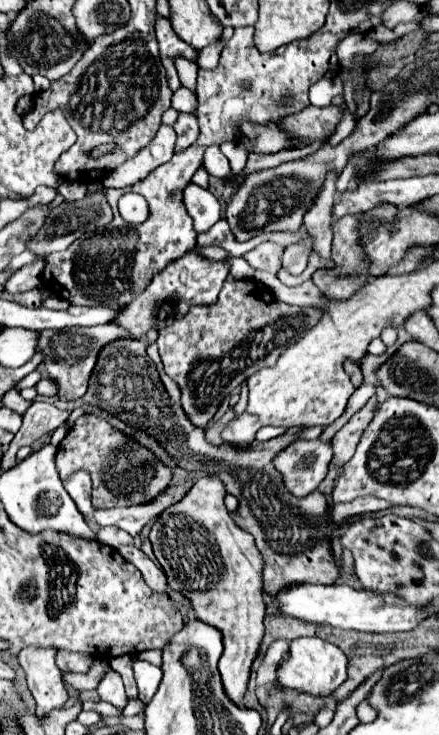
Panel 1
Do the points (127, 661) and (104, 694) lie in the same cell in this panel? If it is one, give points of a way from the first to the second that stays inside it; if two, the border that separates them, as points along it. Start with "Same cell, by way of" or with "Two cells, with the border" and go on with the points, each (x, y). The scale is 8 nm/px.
Two cells, with the border (110, 659), (110, 665), (121, 675), (127, 696), (130, 699)

